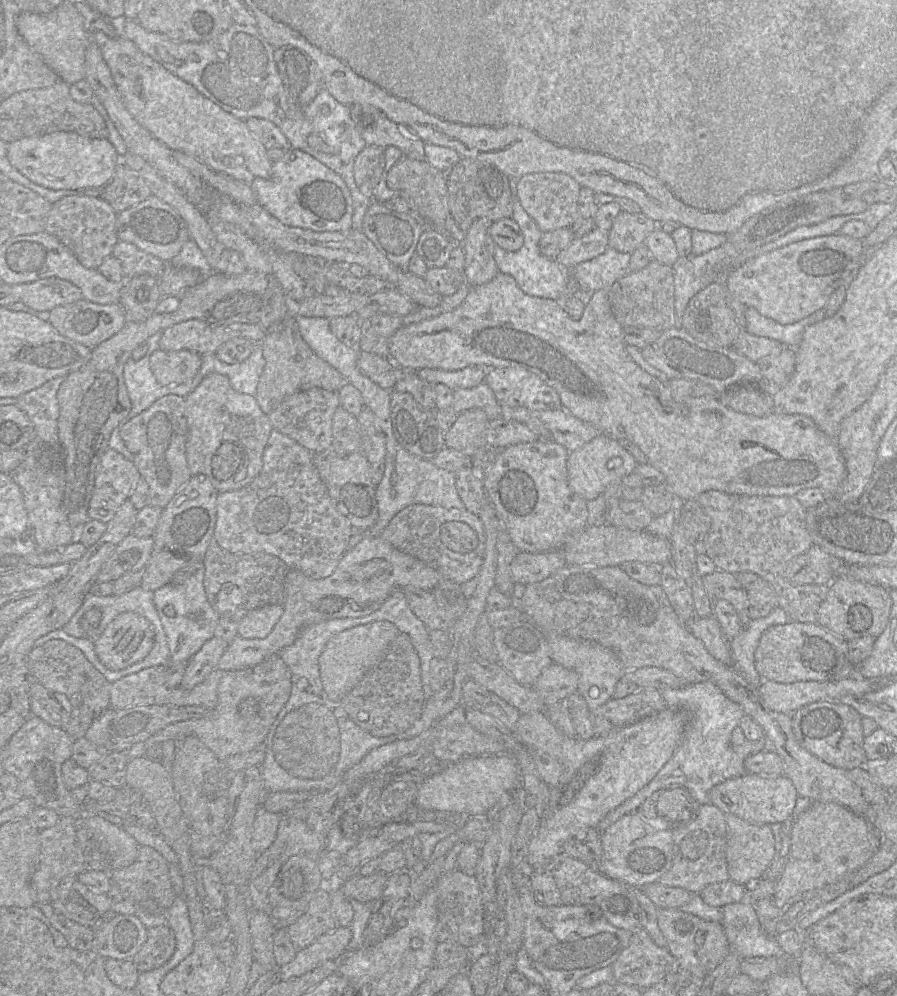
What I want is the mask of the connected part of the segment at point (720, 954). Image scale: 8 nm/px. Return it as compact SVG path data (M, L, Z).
M662 908L658 911L658 926L667 941L668 950L676 960L677 967L693 980L704 979L731 953L721 923L705 921L679 908Z

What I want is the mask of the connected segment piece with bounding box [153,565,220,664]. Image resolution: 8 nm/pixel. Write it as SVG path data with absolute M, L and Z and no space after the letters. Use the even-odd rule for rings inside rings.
M204 565L192 574L184 583L168 583L154 591L153 603L166 634L170 651L170 664L188 662L200 648L213 636L219 621L219 615L211 606L204 589ZM201 612L203 620L191 620L187 614Z

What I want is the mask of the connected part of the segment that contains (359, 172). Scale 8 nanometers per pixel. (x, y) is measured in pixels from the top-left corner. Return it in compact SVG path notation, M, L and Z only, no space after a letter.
M366 145L353 165L355 183L360 192L372 199L385 168L384 148Z

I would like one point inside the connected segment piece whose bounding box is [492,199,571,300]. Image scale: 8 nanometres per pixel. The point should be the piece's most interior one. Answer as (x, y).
(536, 274)

